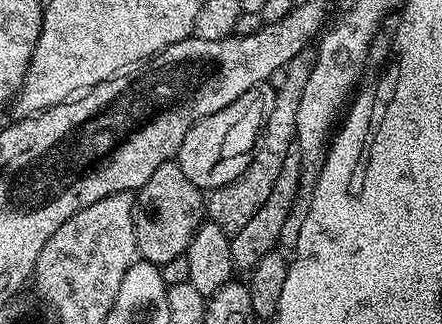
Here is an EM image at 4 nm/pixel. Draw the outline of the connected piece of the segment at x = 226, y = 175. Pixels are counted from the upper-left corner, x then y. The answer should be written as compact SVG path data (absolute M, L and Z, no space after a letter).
M273 85L253 86L248 88L248 92L244 92L244 96L240 96L240 100L232 100L232 104L228 104L228 108L220 108L220 112L212 112L212 116L201 118L190 129L188 136L184 136L176 155L178 166L184 168L184 176L188 176L188 180L192 180L192 184L196 184L203 192L215 190L239 178L244 172L244 168L248 168L250 156L254 152L254 146L258 143L258 136L266 122L266 113L272 108L273 99Z

